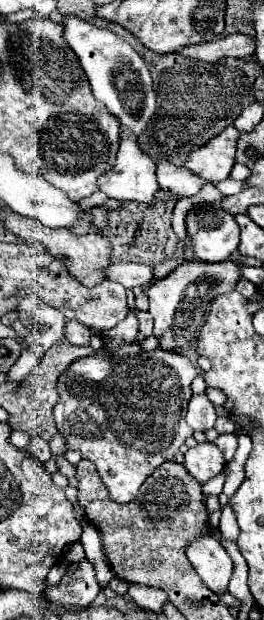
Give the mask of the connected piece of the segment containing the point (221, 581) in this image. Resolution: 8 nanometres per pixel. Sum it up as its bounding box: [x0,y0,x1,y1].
[187,537,233,595]

